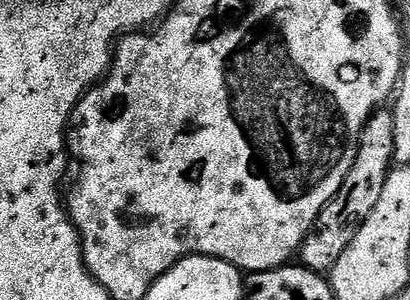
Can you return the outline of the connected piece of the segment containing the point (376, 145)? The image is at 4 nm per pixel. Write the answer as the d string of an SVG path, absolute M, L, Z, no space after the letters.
M380 109L371 116L361 133L357 157L353 161L353 169L349 169L349 177L345 177L341 189L327 202L325 209L321 209L317 221L297 252L302 266L320 273L331 272L333 265L337 265L337 257L345 253L362 223L376 208L394 163L393 110Z

